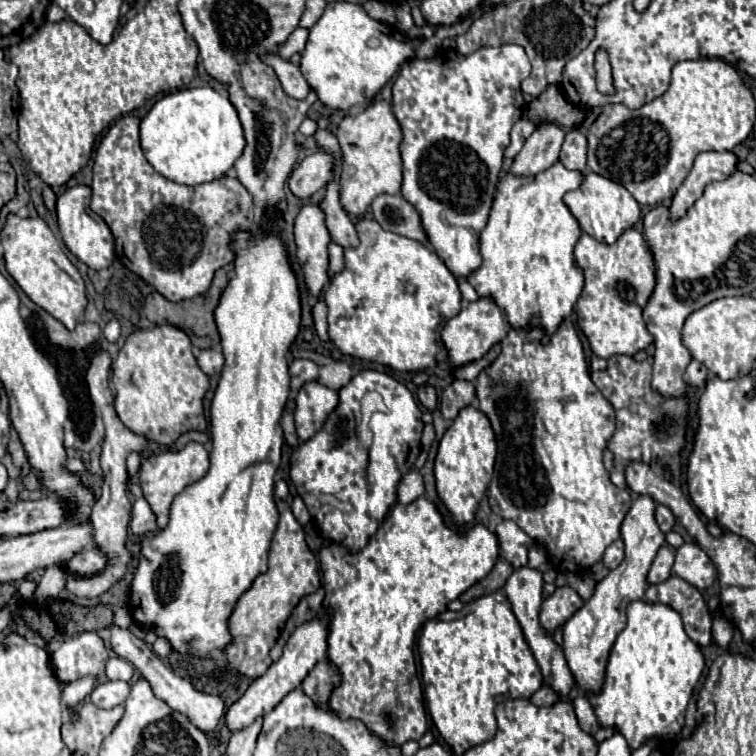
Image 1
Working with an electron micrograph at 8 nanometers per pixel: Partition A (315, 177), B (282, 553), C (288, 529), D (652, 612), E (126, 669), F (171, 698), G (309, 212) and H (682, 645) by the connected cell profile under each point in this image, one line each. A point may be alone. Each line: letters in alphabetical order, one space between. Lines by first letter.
A
B C
D H
E
F
G

